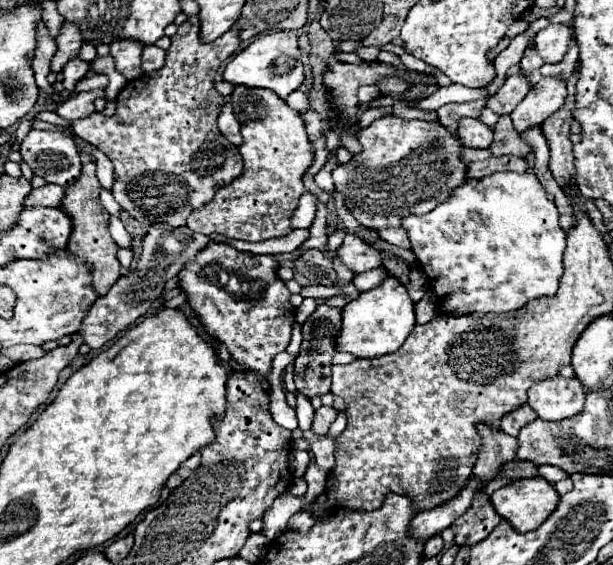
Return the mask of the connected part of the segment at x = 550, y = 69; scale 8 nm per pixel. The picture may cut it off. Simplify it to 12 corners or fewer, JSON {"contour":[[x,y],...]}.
{"contour":[[571,40],[569,50],[561,64],[543,64],[539,72],[543,76],[573,74],[577,62],[577,44]]}

